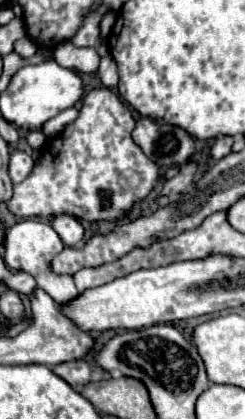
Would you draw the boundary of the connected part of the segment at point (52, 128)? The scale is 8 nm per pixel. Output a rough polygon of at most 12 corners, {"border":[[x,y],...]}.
{"border":[[76,108],[60,112],[44,124],[42,132],[56,136],[66,124],[78,118]]}

